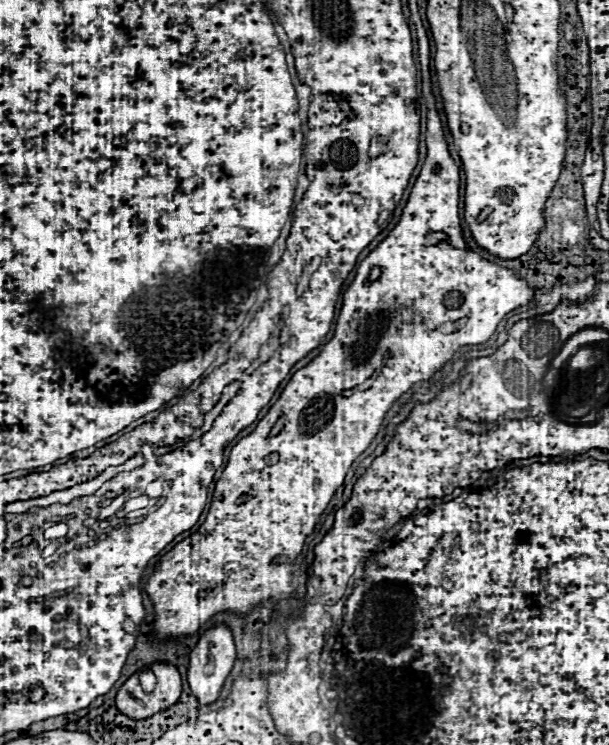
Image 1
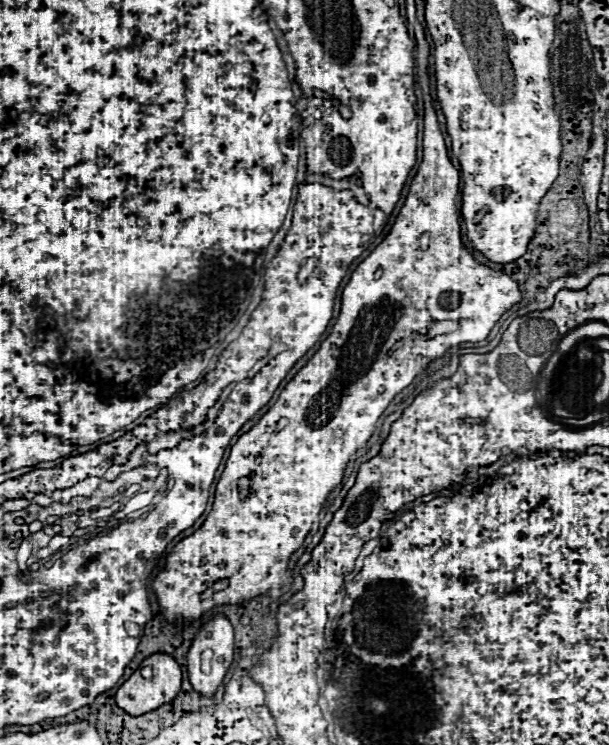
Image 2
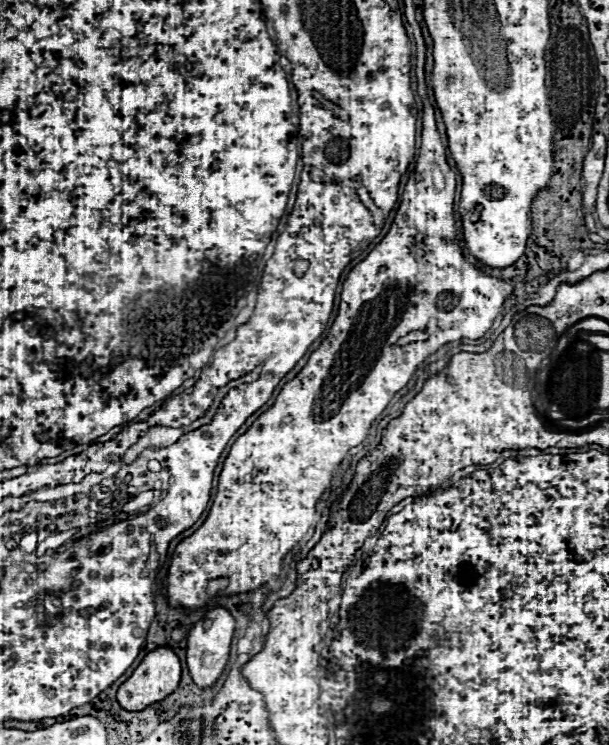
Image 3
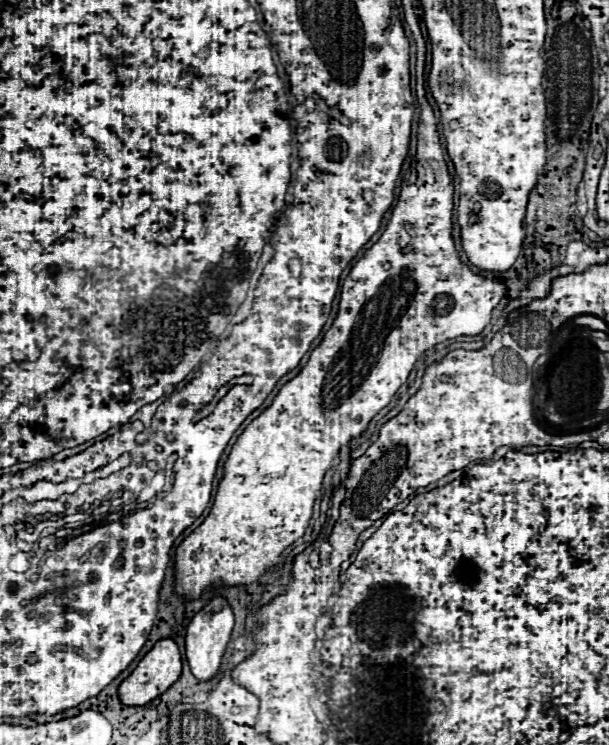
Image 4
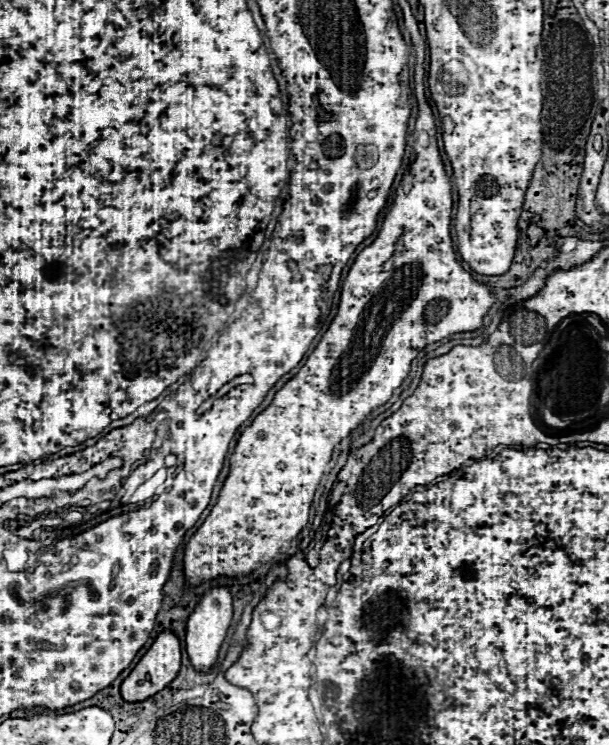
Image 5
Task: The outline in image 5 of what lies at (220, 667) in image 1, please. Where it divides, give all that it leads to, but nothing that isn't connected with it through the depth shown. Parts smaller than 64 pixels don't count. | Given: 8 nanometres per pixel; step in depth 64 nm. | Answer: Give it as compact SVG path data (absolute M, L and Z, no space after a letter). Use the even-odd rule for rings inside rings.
M216 586L204 592L204 596L198 600L194 612L190 614L186 622L186 650L190 656L190 662L196 670L208 670L216 664L220 644L226 636L226 630L232 622L232 596L226 586Z

